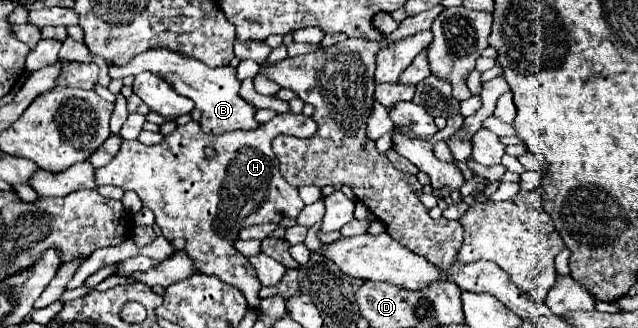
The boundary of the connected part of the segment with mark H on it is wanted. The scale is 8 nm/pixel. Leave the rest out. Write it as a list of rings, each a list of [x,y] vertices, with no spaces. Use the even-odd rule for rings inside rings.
[[[282,113],[276,115],[272,121],[264,123],[262,127],[254,131],[232,131],[222,135],[208,135],[202,133],[198,121],[190,121],[186,125],[176,127],[174,133],[170,133],[160,145],[142,145],[138,139],[124,141],[118,155],[106,165],[96,169],[98,185],[116,185],[122,189],[136,191],[142,199],[144,207],[152,209],[156,215],[156,223],[162,229],[162,235],[166,239],[184,237],[186,239],[186,251],[192,255],[194,265],[200,273],[216,275],[224,283],[230,283],[244,291],[246,301],[250,307],[260,305],[258,291],[262,289],[260,281],[256,279],[256,271],[250,265],[248,257],[244,257],[234,243],[238,241],[238,235],[248,225],[262,225],[262,223],[280,223],[284,217],[296,217],[304,203],[298,197],[298,187],[290,185],[286,179],[282,179],[278,171],[278,159],[272,151],[272,141],[278,135],[292,135],[292,137],[312,137],[318,131],[318,125],[312,117],[306,117],[302,113]],[[206,147],[214,149],[212,157],[206,157]]]

